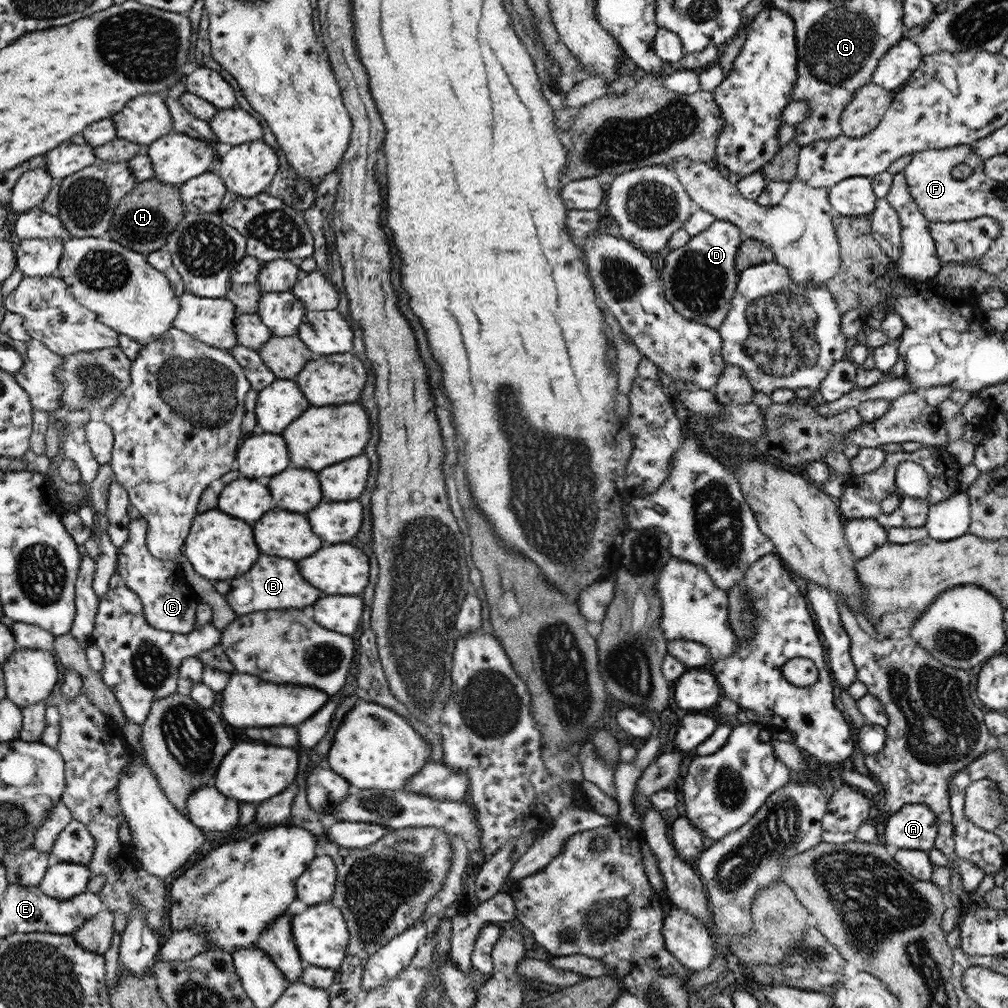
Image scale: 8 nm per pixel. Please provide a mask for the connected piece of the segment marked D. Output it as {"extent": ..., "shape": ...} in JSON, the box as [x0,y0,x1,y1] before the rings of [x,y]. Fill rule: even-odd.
{"extent":[661,219,743,329],"shape":[[[716,219],[704,232],[692,237],[682,248],[671,250],[664,258],[661,270],[664,296],[684,318],[720,329],[729,316],[737,281],[740,280],[737,254],[743,241],[740,227]]]}

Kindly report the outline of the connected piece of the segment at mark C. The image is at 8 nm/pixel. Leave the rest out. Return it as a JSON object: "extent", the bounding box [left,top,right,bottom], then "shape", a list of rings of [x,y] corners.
{"extent":[117,517,200,634],"shape":[[[142,517],[129,519],[129,539],[122,548],[118,548],[117,554],[117,571],[123,578],[123,584],[130,587],[140,597],[144,603],[145,618],[154,627],[162,632],[190,634],[195,629],[194,621],[196,616],[196,608],[200,602],[199,594],[194,590],[193,586],[185,577],[184,571],[181,567],[172,561],[163,561],[155,556],[148,547],[148,532],[149,526],[146,519]]]}

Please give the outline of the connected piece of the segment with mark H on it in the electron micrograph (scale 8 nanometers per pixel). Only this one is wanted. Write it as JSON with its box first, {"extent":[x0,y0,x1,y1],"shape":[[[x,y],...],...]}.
{"extent":[107,178,186,255],"shape":[[[156,178],[139,182],[135,188],[117,206],[113,214],[112,228],[107,237],[130,250],[145,255],[158,249],[163,249],[170,233],[174,232],[183,220],[186,208],[180,195],[180,186],[166,185]]]}

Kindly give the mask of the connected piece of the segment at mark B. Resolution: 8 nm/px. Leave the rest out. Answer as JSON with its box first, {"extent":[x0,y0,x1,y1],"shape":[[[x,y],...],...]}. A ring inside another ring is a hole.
{"extent":[225,554,324,616],"shape":[[[262,554],[256,564],[250,568],[250,574],[242,574],[242,578],[230,580],[230,592],[225,595],[228,605],[237,616],[260,612],[260,610],[286,610],[286,608],[304,608],[318,598],[324,596],[318,588],[310,586],[298,572],[298,566],[294,560],[288,558],[276,558]],[[244,590],[250,590],[252,594],[244,594]]]}

